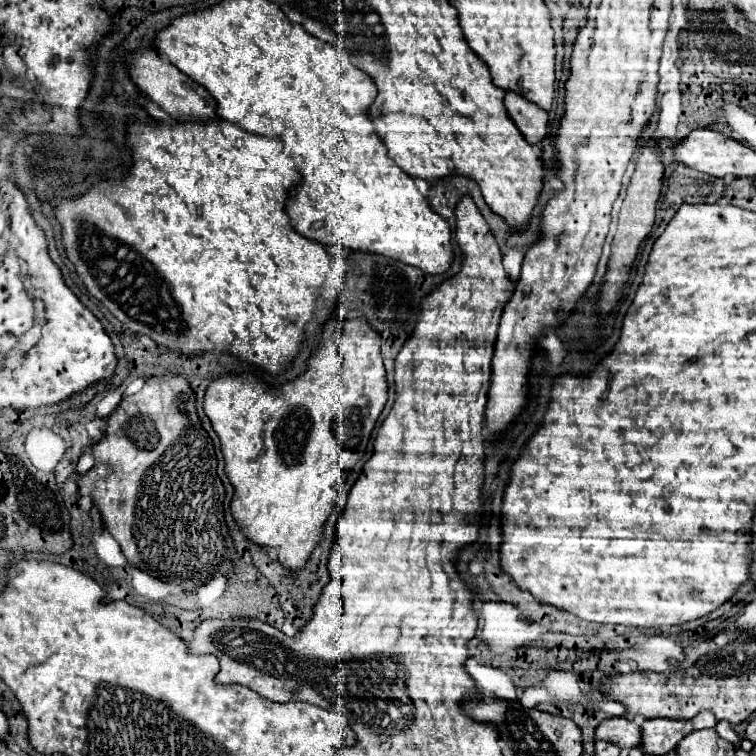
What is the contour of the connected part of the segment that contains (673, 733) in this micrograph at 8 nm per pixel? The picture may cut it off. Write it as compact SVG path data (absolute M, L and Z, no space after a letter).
M701 711L693 719L687 721L673 721L673 719L647 719L643 723L643 741L641 749L653 755L665 755L677 747L677 743L689 735L691 731L715 727L717 717L709 711Z

